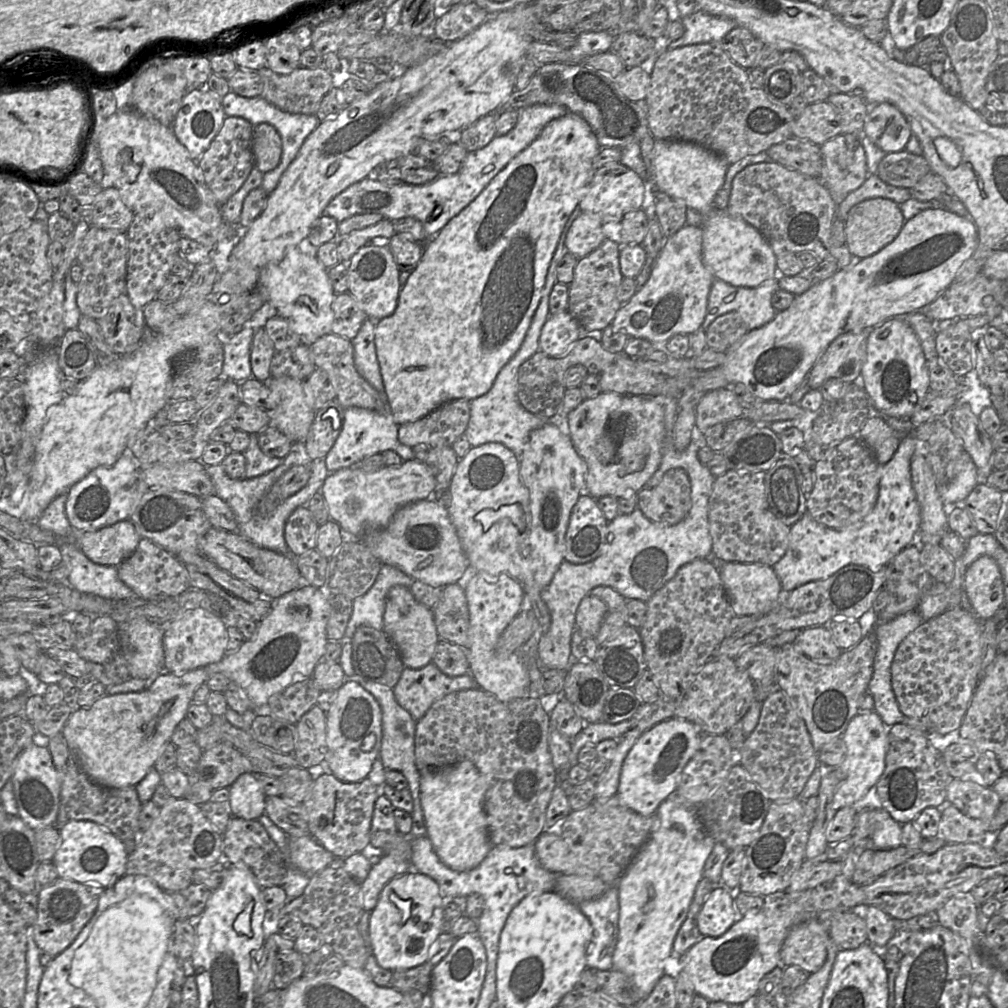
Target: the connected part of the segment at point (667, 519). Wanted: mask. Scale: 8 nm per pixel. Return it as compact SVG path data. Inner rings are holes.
M682 468L668 470L655 488L643 487L637 495L637 508L649 520L665 525L681 522L691 508L691 484Z

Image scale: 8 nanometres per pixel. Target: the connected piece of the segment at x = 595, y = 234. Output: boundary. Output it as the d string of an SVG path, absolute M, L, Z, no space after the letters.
M582 212L568 230L565 247L579 259L598 248L606 238L606 225L597 217Z

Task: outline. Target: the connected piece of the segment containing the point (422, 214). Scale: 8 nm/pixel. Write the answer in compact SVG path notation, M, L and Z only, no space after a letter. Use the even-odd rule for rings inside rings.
M536 104L519 109L515 127L503 136L495 136L485 147L468 152L457 173L439 175L434 181L424 185L385 185L373 177L367 177L336 195L326 206L323 214L334 218L338 223L354 215L372 213L381 214L384 219L391 221L413 217L422 223L428 242L474 201L492 179L539 136L548 123L567 113L568 109L560 105Z

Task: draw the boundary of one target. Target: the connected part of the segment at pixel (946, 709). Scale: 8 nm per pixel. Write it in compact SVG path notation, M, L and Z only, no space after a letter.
M955 607L946 610L941 615L934 617L926 622L923 622L913 632L911 632L898 646L891 666L891 681L896 700L902 713L907 716L904 717L904 724L919 730L927 730L927 732L939 733L942 738L951 737L955 734L965 716L967 708L971 702L974 691L981 678L981 655L982 655L982 632L983 620L979 619L974 613L968 612L960 607Z

